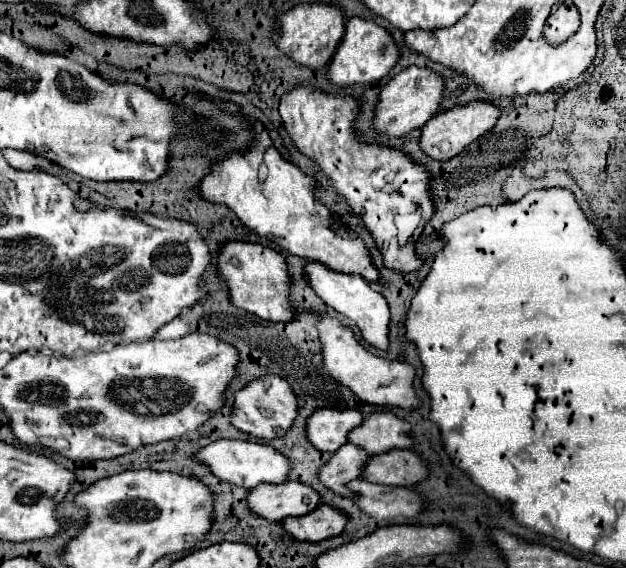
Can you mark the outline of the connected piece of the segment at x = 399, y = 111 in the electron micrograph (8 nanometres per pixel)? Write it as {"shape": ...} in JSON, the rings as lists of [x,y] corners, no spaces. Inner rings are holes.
{"shape":[[[412,65],[412,67],[404,69],[402,73],[394,75],[386,85],[380,87],[378,103],[376,103],[374,117],[372,117],[374,131],[378,131],[380,135],[386,135],[386,137],[404,137],[412,129],[422,127],[432,115],[438,113],[442,89],[444,89],[442,79],[430,69]]]}

